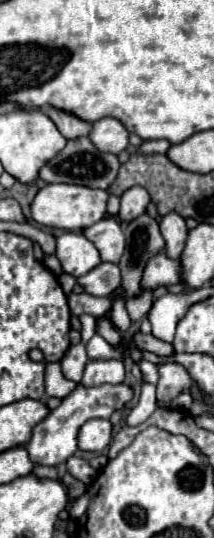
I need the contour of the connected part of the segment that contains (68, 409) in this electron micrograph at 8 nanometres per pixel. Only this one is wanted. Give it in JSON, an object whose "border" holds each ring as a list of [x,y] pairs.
{"border":[[[77,385],[73,393],[69,393],[67,397],[63,397],[61,405],[53,411],[49,411],[49,415],[37,423],[37,427],[33,429],[33,437],[31,441],[25,445],[29,451],[29,457],[33,459],[33,463],[43,463],[43,465],[57,465],[67,461],[75,451],[77,451],[77,435],[79,429],[85,421],[95,419],[95,417],[103,417],[109,419],[113,411],[123,409],[127,401],[131,401],[133,391],[129,385],[99,385],[99,387],[85,387],[85,385]]]}

